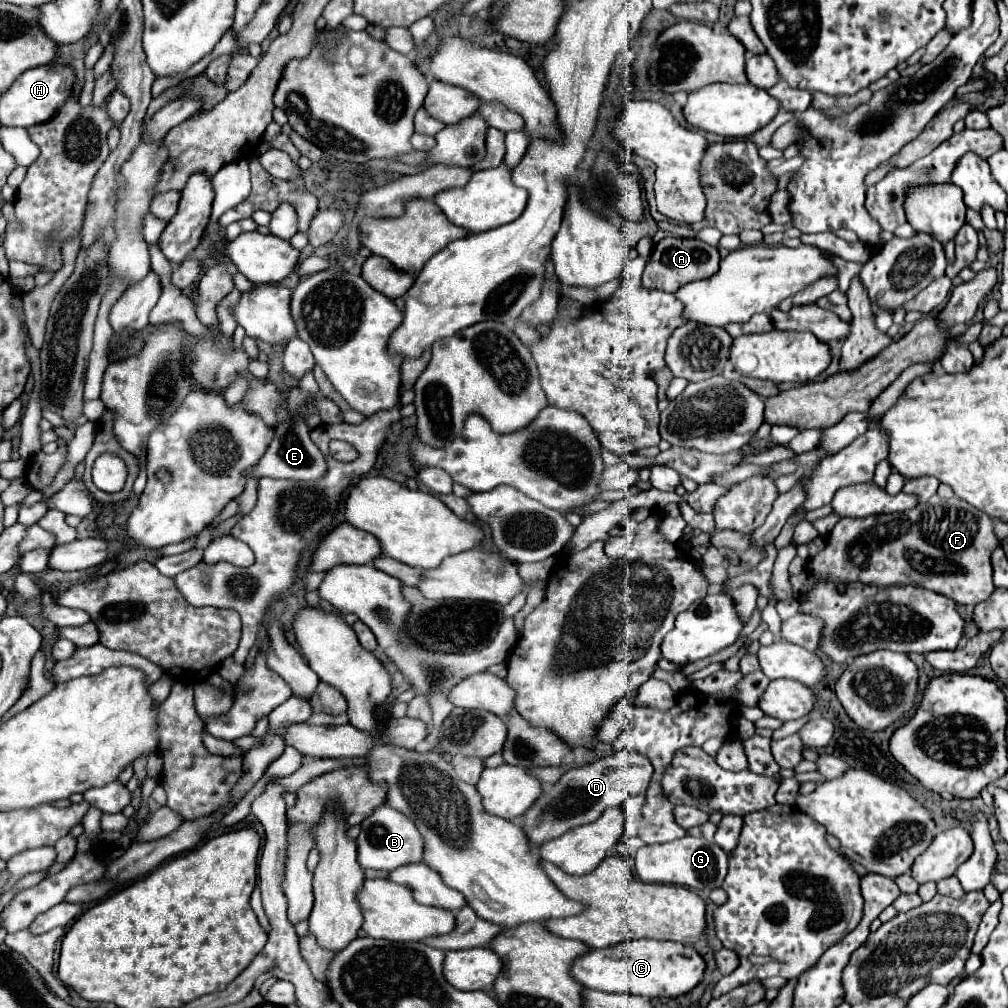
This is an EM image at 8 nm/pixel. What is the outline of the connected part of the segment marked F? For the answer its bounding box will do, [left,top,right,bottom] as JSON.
[807,495,999,607]

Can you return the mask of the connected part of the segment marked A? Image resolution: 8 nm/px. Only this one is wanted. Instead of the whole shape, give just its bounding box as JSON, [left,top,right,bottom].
[641,237,719,291]

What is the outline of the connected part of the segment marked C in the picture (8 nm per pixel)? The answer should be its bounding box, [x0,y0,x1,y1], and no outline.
[571,939,705,999]

